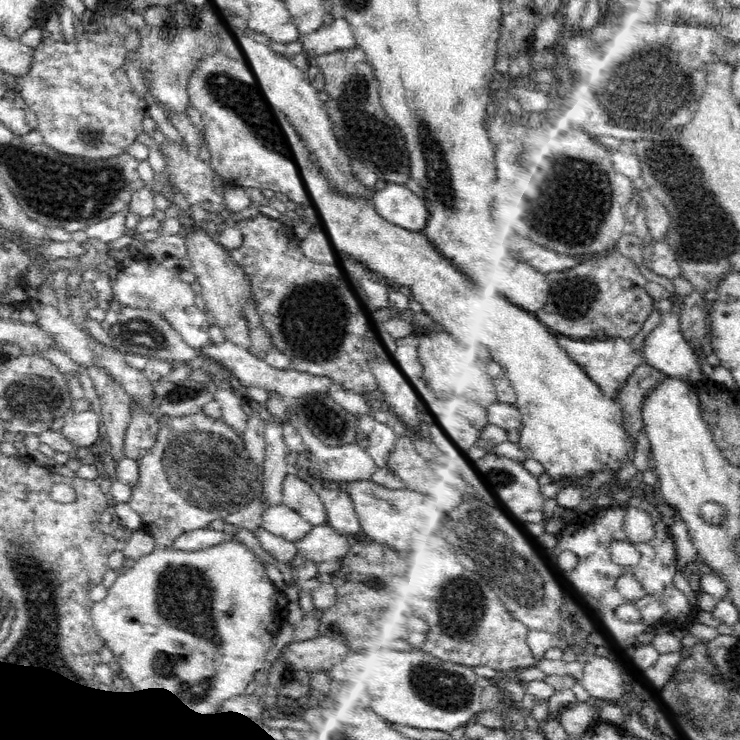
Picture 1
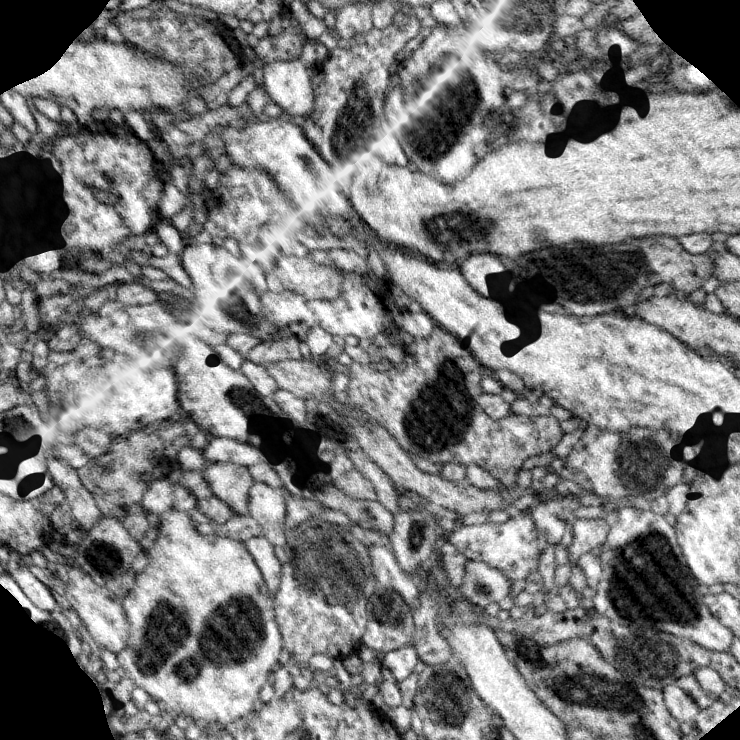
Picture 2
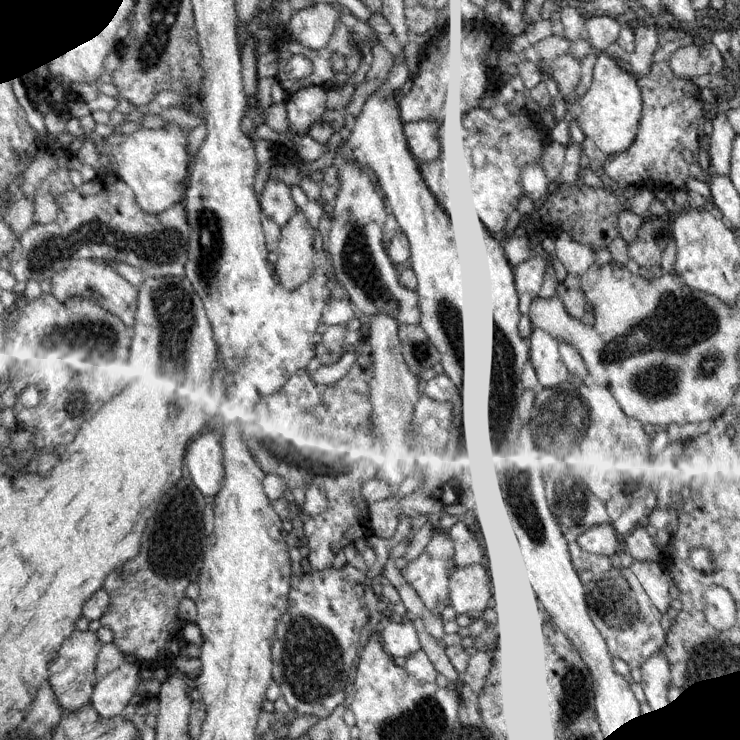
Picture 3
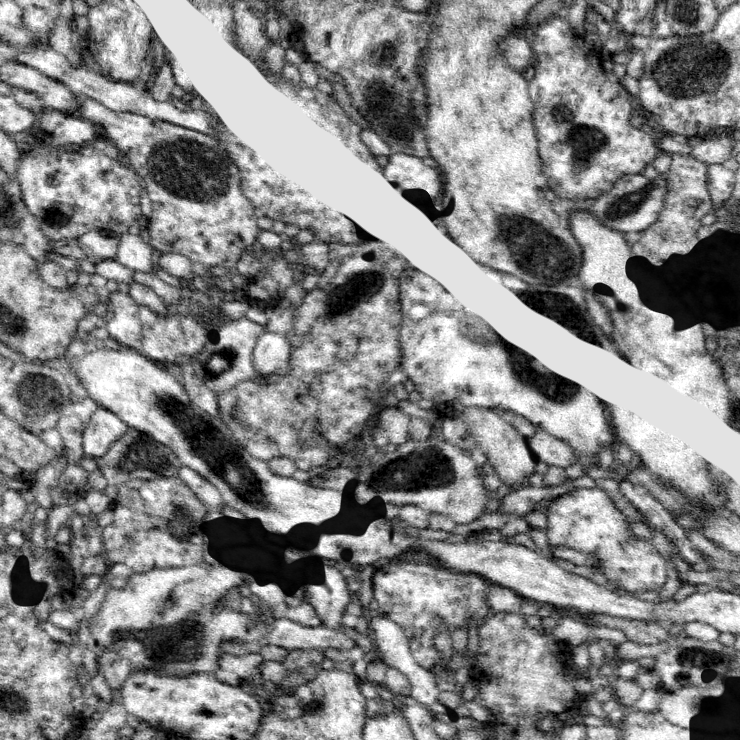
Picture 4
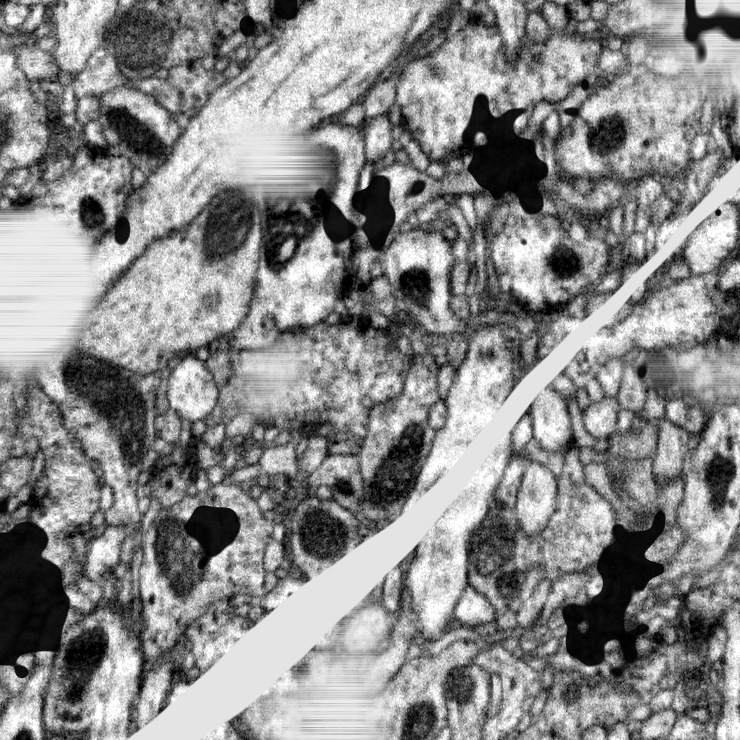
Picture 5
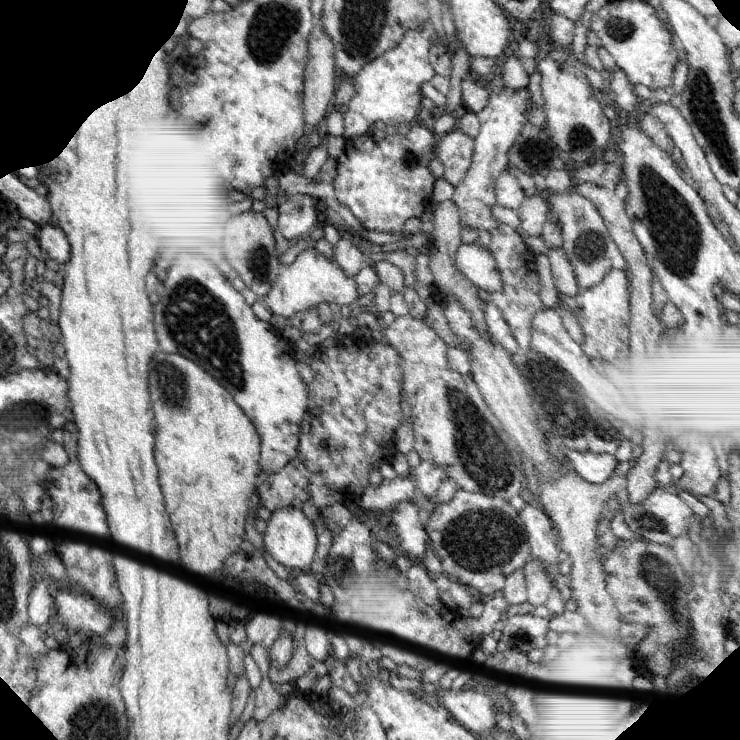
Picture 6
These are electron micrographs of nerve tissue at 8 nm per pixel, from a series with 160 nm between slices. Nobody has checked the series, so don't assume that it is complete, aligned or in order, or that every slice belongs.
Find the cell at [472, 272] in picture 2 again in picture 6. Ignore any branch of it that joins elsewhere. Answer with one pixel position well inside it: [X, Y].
[290, 538]

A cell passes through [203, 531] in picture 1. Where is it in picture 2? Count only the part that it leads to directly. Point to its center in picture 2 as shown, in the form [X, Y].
[262, 550]

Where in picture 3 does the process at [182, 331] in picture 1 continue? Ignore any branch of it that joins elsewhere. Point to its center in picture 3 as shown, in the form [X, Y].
[428, 576]

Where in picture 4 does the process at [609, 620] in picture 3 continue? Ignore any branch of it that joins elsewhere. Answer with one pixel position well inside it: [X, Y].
[33, 394]

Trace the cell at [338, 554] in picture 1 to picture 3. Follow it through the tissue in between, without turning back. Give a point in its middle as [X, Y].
[667, 357]

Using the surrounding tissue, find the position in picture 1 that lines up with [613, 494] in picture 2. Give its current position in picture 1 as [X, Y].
[169, 189]

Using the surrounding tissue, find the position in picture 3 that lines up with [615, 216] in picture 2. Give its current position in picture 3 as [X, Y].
[112, 532]

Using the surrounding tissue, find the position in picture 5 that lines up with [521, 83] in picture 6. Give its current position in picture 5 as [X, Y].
[696, 308]

